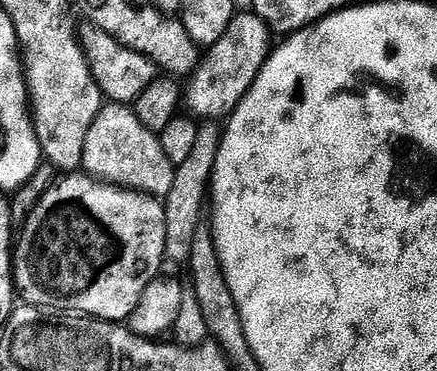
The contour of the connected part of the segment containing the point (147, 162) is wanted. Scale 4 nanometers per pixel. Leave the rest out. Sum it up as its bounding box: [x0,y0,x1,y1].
[83,105,165,188]

